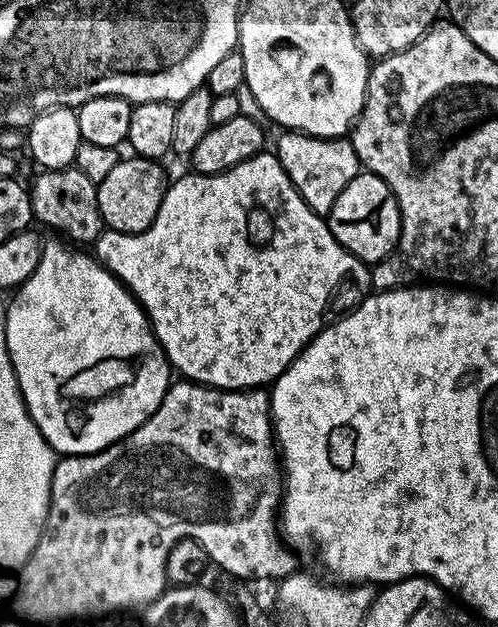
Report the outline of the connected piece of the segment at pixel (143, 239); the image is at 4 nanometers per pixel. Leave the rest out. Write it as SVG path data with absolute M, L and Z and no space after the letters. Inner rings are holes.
M275 154L255 155L234 165L229 171L223 171L217 175L187 174L182 176L177 183L173 182L164 192L164 200L158 209L158 217L154 217L150 229L133 235L105 229L96 238L95 258L99 259L101 265L115 275L140 302L140 306L148 314L152 332L155 333L156 340L164 351L164 356L179 374L180 371L184 374L181 376L185 380L205 383L208 387L221 387L224 391L260 389L265 385L271 385L296 360L296 354L307 347L309 341L322 330L322 324L325 322L324 310L328 307L328 298L331 297L332 290L348 274L358 274L362 270L362 264L332 236L332 230L328 228L327 222L309 209L303 197L296 192L296 186L290 181L286 169L282 169L282 165L276 160Z

